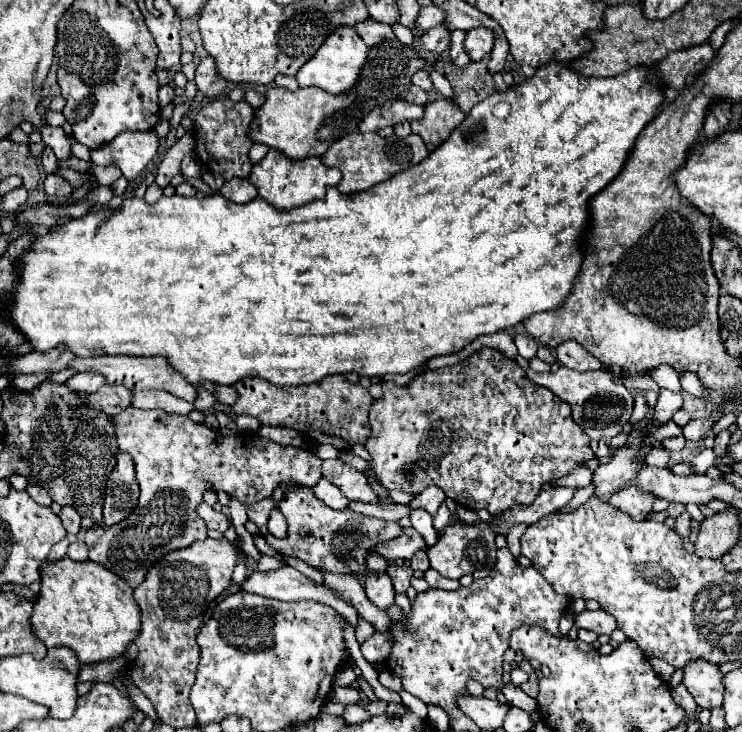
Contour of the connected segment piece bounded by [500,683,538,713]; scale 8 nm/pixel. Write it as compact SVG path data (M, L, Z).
M504 683L504 685L502 685L502 689L500 689L500 693L508 699L508 703L510 703L510 705L516 705L516 707L520 707L520 709L528 711L528 713L532 713L532 711L536 711L536 709L538 709L536 701L534 701L532 697L528 697L528 695L526 695L520 687L516 687L514 683Z

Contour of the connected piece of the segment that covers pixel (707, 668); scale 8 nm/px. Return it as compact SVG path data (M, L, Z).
M706 661L690 663L684 669L684 685L702 709L714 709L722 705L722 673L716 665L710 665Z

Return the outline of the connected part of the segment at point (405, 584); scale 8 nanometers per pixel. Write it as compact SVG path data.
M388 565L386 573L392 577L394 589L396 593L406 593L410 587L410 579L412 579L412 569L410 567L398 567L398 565Z

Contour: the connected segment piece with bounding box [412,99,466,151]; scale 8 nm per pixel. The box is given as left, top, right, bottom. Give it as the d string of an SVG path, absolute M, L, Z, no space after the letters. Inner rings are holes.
M436 99L426 105L422 119L412 121L412 133L424 139L428 151L434 151L452 135L464 117L466 115L450 99Z

